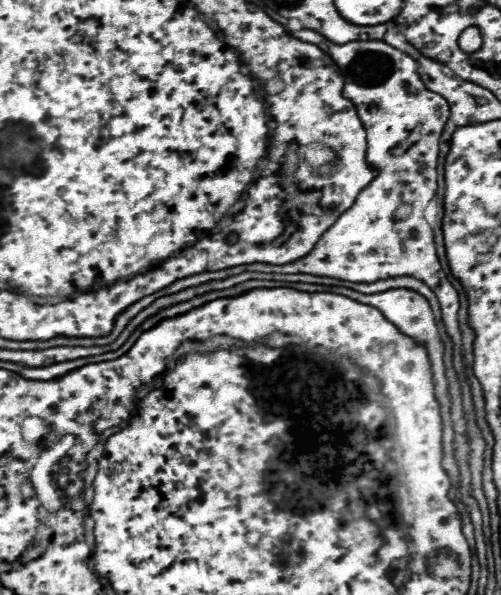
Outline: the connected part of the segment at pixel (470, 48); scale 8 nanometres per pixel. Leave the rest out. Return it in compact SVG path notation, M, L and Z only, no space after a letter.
M468 26L462 34L460 34L460 48L464 52L476 52L482 44L482 36L480 36L480 30L478 26Z

